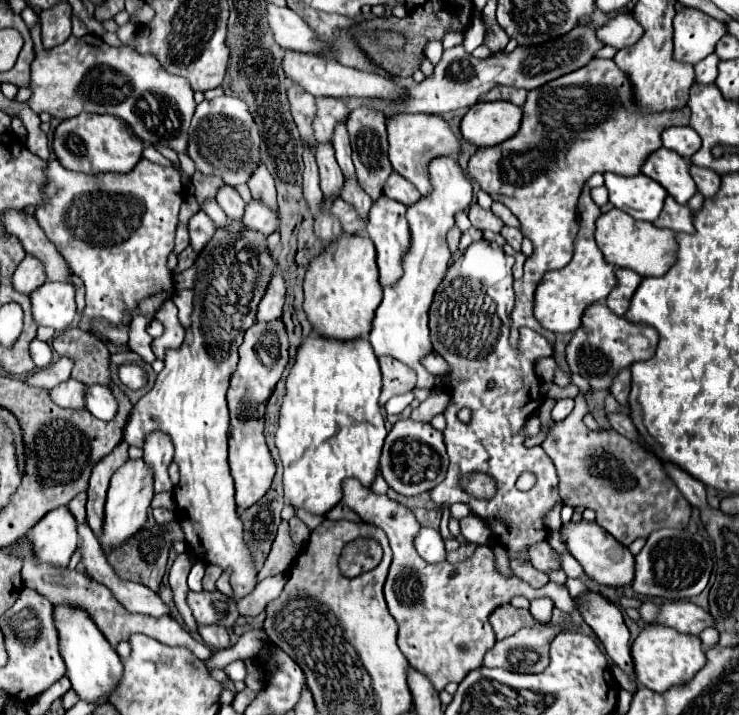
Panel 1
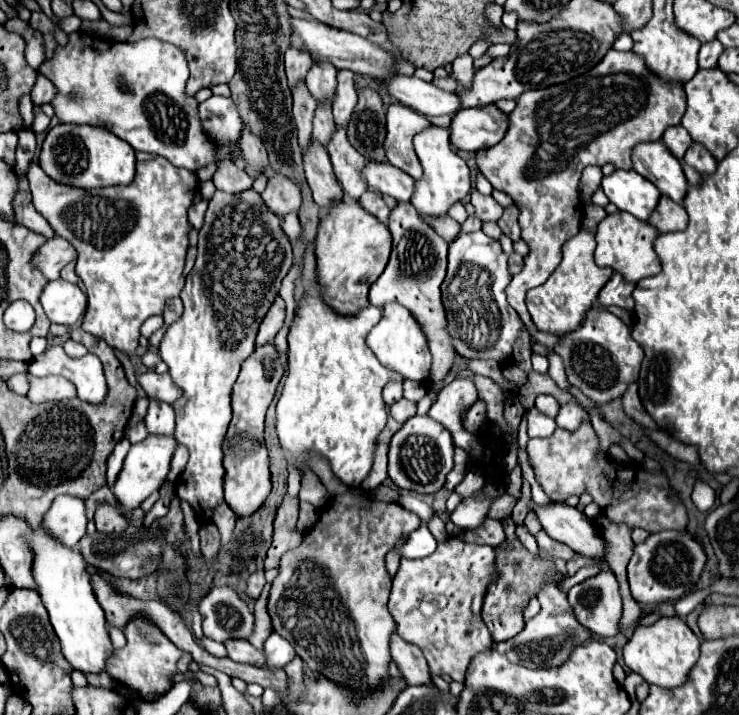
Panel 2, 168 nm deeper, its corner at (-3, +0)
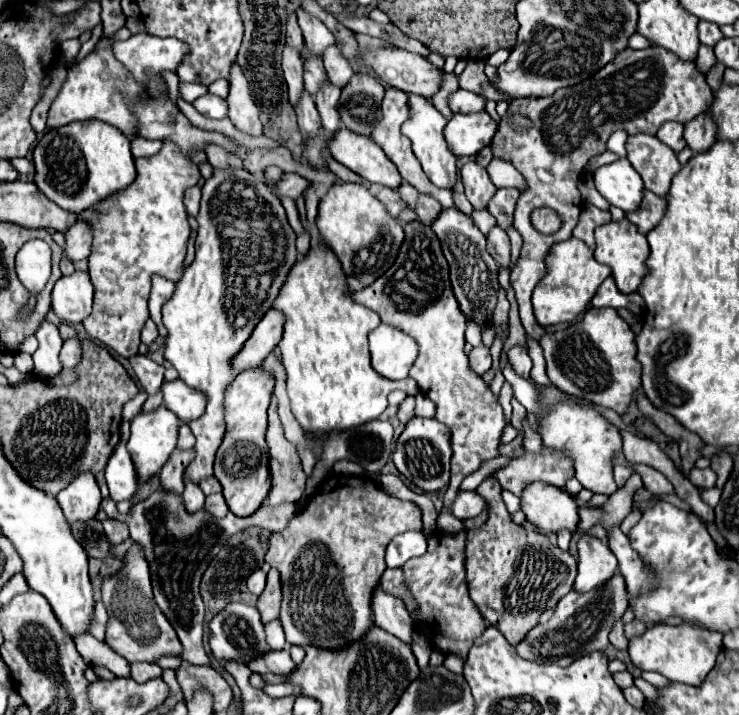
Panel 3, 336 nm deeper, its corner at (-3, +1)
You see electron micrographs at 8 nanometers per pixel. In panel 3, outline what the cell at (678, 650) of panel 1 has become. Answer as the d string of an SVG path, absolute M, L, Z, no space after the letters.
M656 624L646 628L642 636L630 638L628 642L628 656L634 666L638 666L640 670L660 672L670 682L680 682L688 686L700 686L704 682L704 676L708 676L708 672L712 670L720 650L722 650L720 632L694 628L690 624L680 624L680 626Z

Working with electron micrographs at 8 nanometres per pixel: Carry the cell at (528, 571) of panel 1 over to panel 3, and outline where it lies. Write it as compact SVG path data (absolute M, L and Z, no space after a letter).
M616 574L608 584L602 588L588 592L588 594L578 594L578 592L568 592L556 606L552 618L548 624L538 624L528 632L528 636L516 644L518 656L538 662L538 664L558 664L558 666L568 666L574 660L596 652L604 650L608 646L608 632L616 620L616 616L622 616L628 606L628 594L624 586L624 578Z

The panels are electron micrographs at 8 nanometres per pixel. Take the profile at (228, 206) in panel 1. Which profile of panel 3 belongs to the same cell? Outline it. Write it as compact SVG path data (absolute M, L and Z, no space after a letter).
M214 144L206 148L206 156L212 168L242 168L242 162L236 156L228 154L224 148L218 148Z

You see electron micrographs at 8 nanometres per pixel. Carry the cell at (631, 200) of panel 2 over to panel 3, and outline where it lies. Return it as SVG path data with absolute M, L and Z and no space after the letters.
M616 160L594 172L598 192L612 204L622 208L626 214L640 206L644 196L644 182L628 160Z

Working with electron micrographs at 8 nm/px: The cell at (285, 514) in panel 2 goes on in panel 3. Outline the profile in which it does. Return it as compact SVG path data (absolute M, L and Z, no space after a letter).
M276 398L268 408L268 434L266 442L270 448L270 476L272 476L272 490L268 494L268 504L294 504L302 498L306 488L306 474L302 472L300 458L296 448L284 438L282 424L276 414Z

